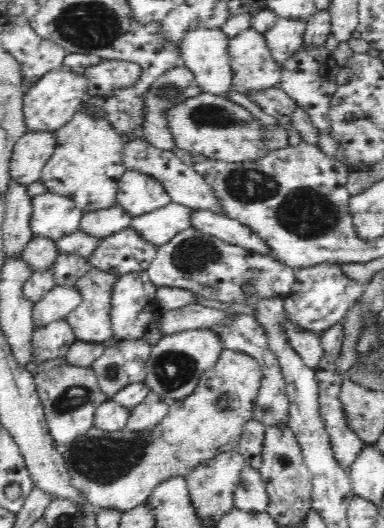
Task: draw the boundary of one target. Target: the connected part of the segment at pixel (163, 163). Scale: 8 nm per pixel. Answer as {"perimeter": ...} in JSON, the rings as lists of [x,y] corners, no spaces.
{"perimeter":[[[145,139],[132,140],[124,145],[123,163],[128,170],[141,171],[156,178],[170,196],[170,202],[183,204],[183,206],[192,208],[194,211],[209,210],[213,213],[224,214],[220,198],[217,198],[213,187],[203,178],[202,174],[185,165],[173,151],[155,148]]]}

